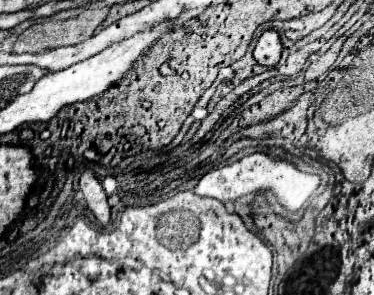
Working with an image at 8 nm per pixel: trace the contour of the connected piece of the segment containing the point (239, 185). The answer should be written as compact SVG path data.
M256 152L250 156L240 158L234 164L228 166L220 166L216 170L206 172L198 184L194 186L194 194L198 196L208 196L208 198L216 198L222 204L234 204L236 200L240 200L246 194L258 194L258 192L272 192L272 196L276 198L276 202L288 212L288 214L296 214L300 212L306 202L312 198L312 194L318 190L320 186L320 176L318 174L306 174L302 170L298 170L292 162L270 156L266 152Z

